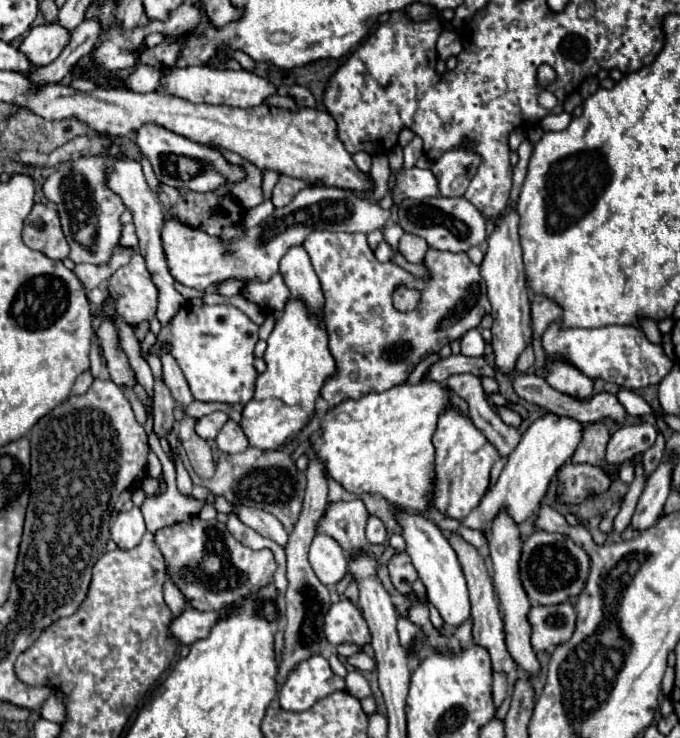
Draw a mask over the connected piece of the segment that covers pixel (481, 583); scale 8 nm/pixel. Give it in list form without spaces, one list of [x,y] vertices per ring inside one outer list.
[[[453,531],[447,539],[449,539],[451,547],[457,553],[459,565],[463,569],[463,575],[465,575],[465,581],[467,581],[467,587],[469,587],[471,619],[473,619],[473,641],[477,645],[483,645],[489,651],[493,669],[507,673],[509,685],[513,685],[517,681],[517,677],[519,677],[519,671],[517,671],[517,665],[513,663],[513,659],[509,657],[507,649],[505,649],[505,641],[503,641],[503,619],[501,619],[501,613],[499,613],[499,607],[497,607],[497,597],[495,597],[493,585],[491,585],[491,575],[489,575],[489,569],[487,569],[487,561],[485,561],[485,557],[475,547],[471,547],[471,543],[467,543],[465,539],[459,539],[459,533]]]

